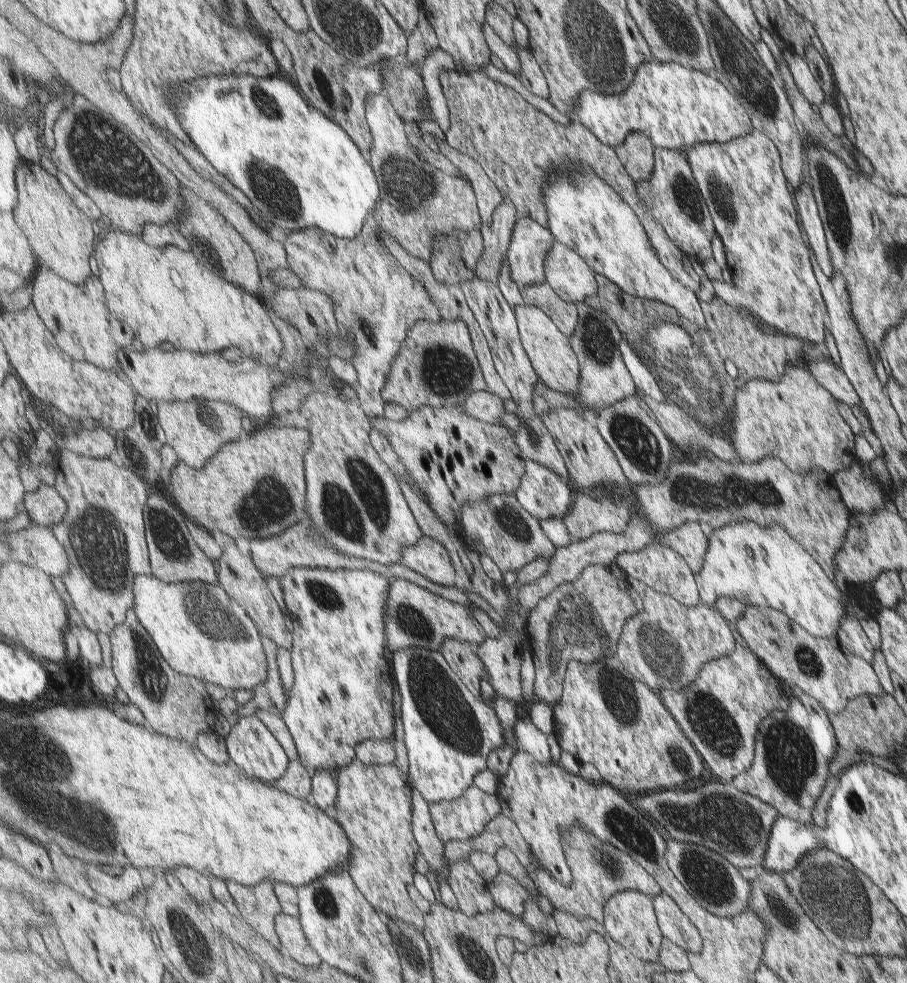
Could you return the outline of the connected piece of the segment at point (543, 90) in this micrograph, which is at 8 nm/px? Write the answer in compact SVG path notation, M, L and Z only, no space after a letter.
M529 47L527 49L519 48L516 51L520 56L522 64L520 68L521 74L519 74L521 82L523 82L523 84L527 86L527 90L531 90L535 96L549 100L550 84L533 50Z

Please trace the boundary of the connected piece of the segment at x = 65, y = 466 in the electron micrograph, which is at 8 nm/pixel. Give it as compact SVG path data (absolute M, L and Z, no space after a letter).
M67 448L61 450L60 463L55 465L54 488L68 505L68 514L63 522L53 527L57 540L65 547L70 560L70 569L65 574L66 590L79 610L85 626L95 632L111 636L122 625L128 612L135 609L135 580L141 575L153 576L150 546L146 535L144 510L148 503L147 484L113 459L92 459L76 455Z

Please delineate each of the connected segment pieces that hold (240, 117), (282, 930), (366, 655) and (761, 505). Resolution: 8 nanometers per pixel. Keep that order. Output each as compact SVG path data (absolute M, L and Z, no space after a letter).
M282 72L268 77L256 77L248 74L213 75L209 78L198 78L197 86L192 85L193 94L189 98L185 95L177 106L177 118L180 125L188 132L191 144L203 153L205 158L234 185L237 185L251 200L254 206L277 228L285 229L287 232L296 232L297 229L305 230L309 227L317 227L325 232L338 236L341 239L356 239L364 231L367 218L371 218L371 212L379 206L379 184L377 176L367 162L367 158L361 154L360 147L348 132L335 120L330 119L323 111L319 112L310 102L303 98L303 92L299 92L293 86L293 78L286 76Z
M281 913L276 920L276 929L282 940L283 950L286 954L304 966L321 966L324 960L311 946L302 922L298 918Z
M295 567L281 579L285 603L293 628L295 684L287 694L281 717L293 735L299 760L313 776L317 771L331 774L356 759L359 744L368 740L395 742L393 678L387 660L386 620L391 581L371 569L317 569Z
M700 457L693 464L687 462L673 463L669 466L668 476L665 480L654 485L640 484L629 488L633 494L635 507L630 509L630 521L623 534L595 533L591 538L574 541L568 547L556 549L549 572L538 580L537 583L524 582L519 586L518 602L530 611L536 609L540 603L565 583L575 582L586 568L591 565L599 565L616 569L618 556L621 553L640 551L644 546L653 542L659 534L667 533L671 529L683 525L687 521L705 522L712 530L721 528L729 523L749 521L757 523L761 527L778 525L783 528L793 540L796 540L827 573L831 579L835 575L833 558L841 549L844 542L844 534L852 520L852 514L841 499L840 491L829 473L823 469L817 474L797 474L780 461L777 457L765 457L763 460L743 464L725 462L722 458Z

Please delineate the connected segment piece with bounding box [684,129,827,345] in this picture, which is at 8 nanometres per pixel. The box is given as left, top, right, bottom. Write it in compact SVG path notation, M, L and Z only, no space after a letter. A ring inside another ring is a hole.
M752 129L749 134L724 143L695 144L684 151L684 155L708 212L713 214L715 232L723 242L726 266L733 272L735 286L739 286L745 296L749 296L747 310L782 335L798 338L805 344L818 345L823 342L823 316L827 304L823 304L819 294L820 286L815 282L815 272L811 272L810 252L801 238L791 194L785 186L782 166L779 166L779 151L773 142L763 132ZM723 200L727 200L731 210L735 202L733 218L729 218L731 210L727 212Z

